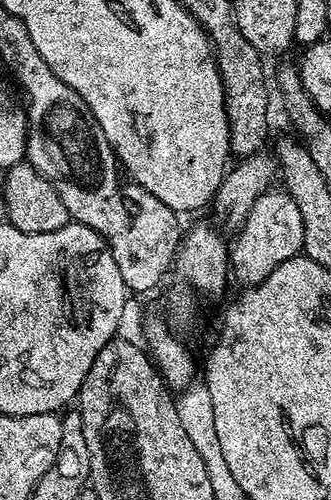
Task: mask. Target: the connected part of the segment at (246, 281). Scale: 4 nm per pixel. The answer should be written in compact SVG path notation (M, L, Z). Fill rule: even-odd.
M271 188L248 208L248 216L242 221L237 231L238 239L232 242L230 255L230 274L239 282L239 287L249 288L268 280L284 260L294 258L303 253L304 220L300 220L300 211L296 208L296 200L287 194L285 189Z

